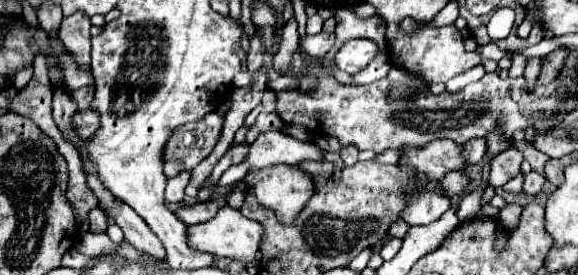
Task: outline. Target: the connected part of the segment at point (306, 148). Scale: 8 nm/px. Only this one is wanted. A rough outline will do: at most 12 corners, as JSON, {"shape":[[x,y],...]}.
{"shape":[[260,133],[218,185],[250,171],[320,161],[324,151],[286,133]]}

